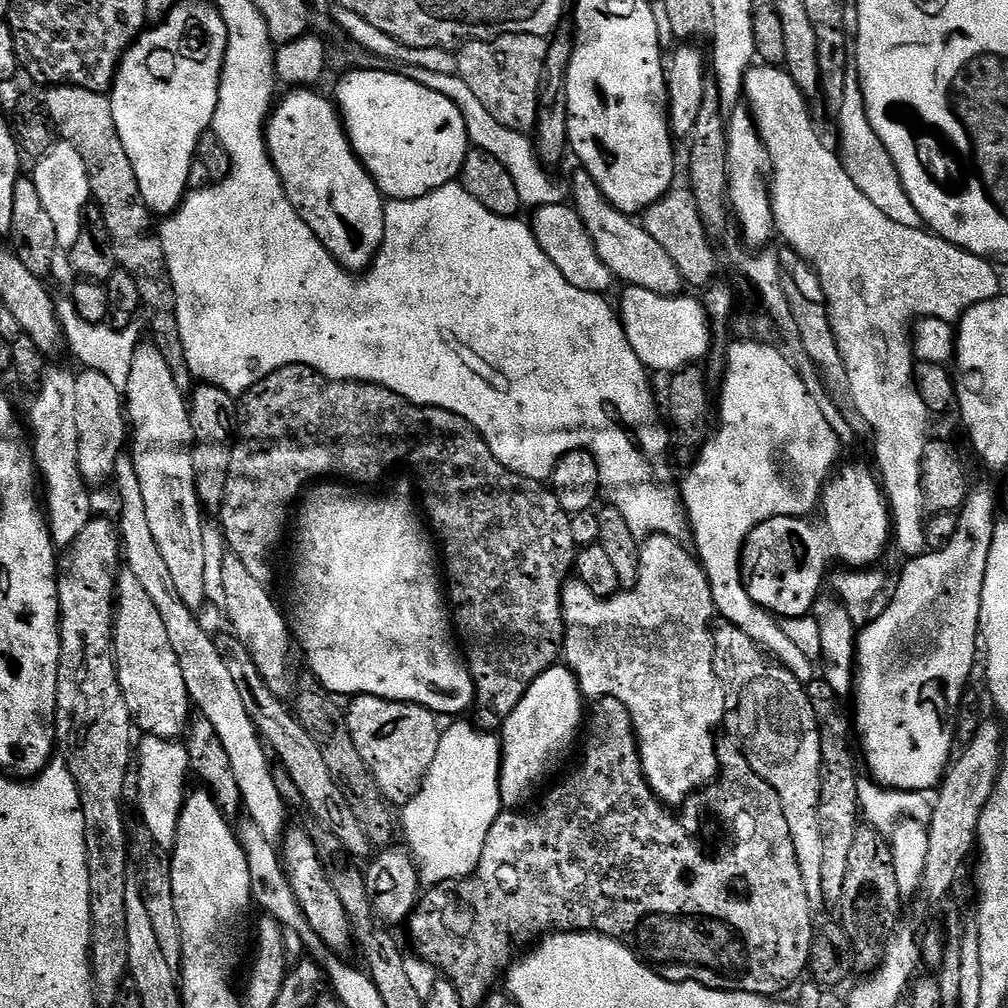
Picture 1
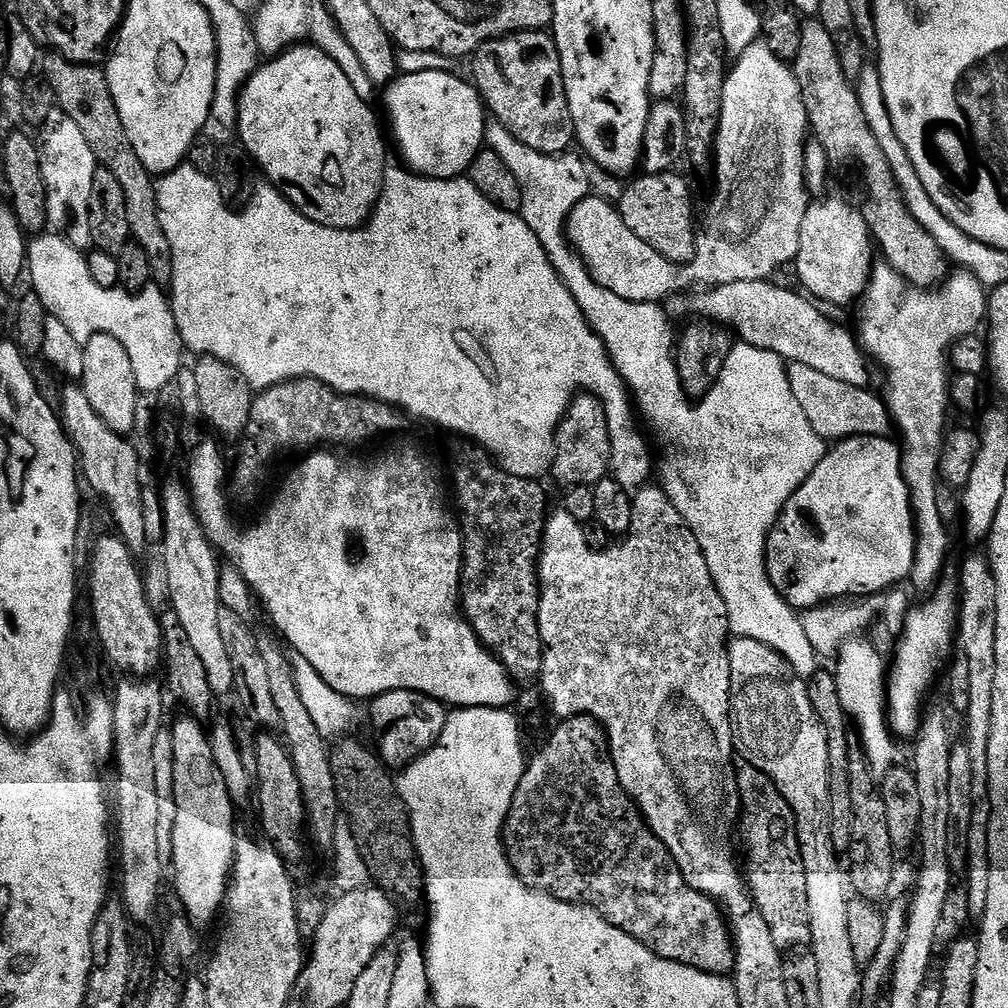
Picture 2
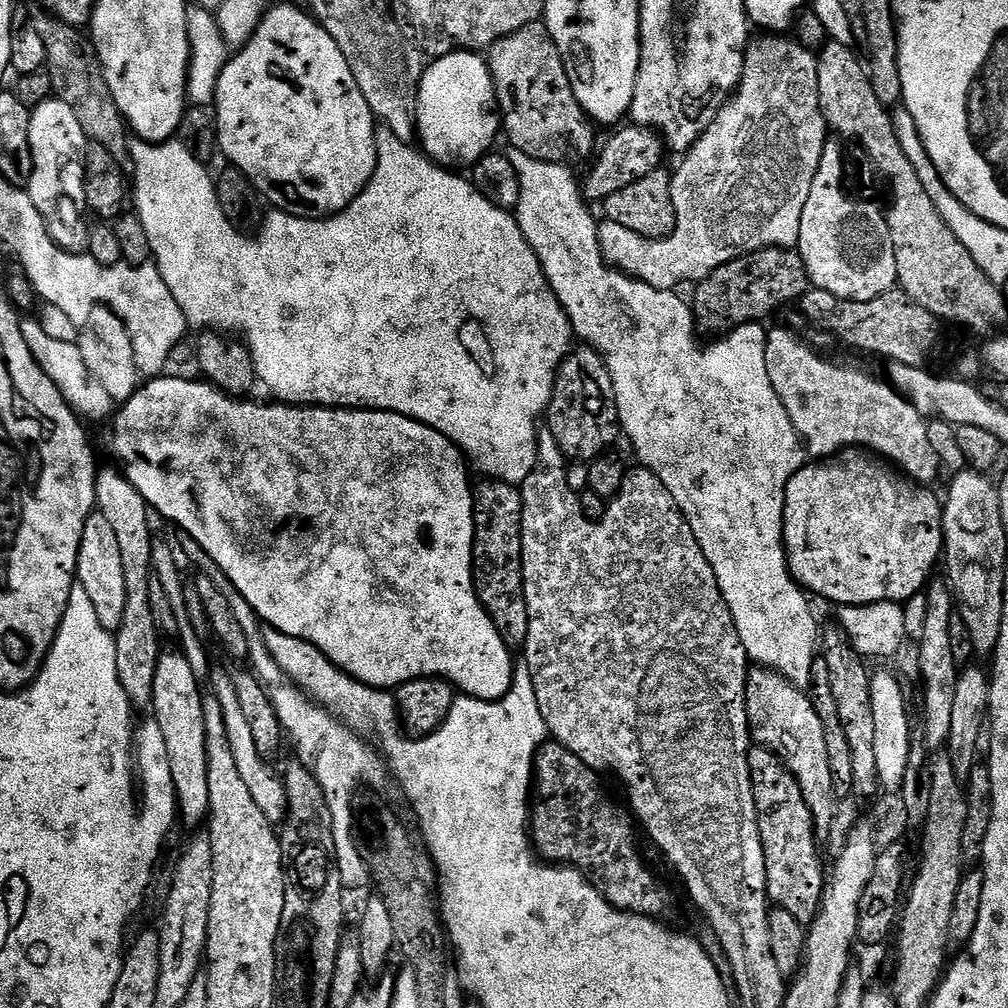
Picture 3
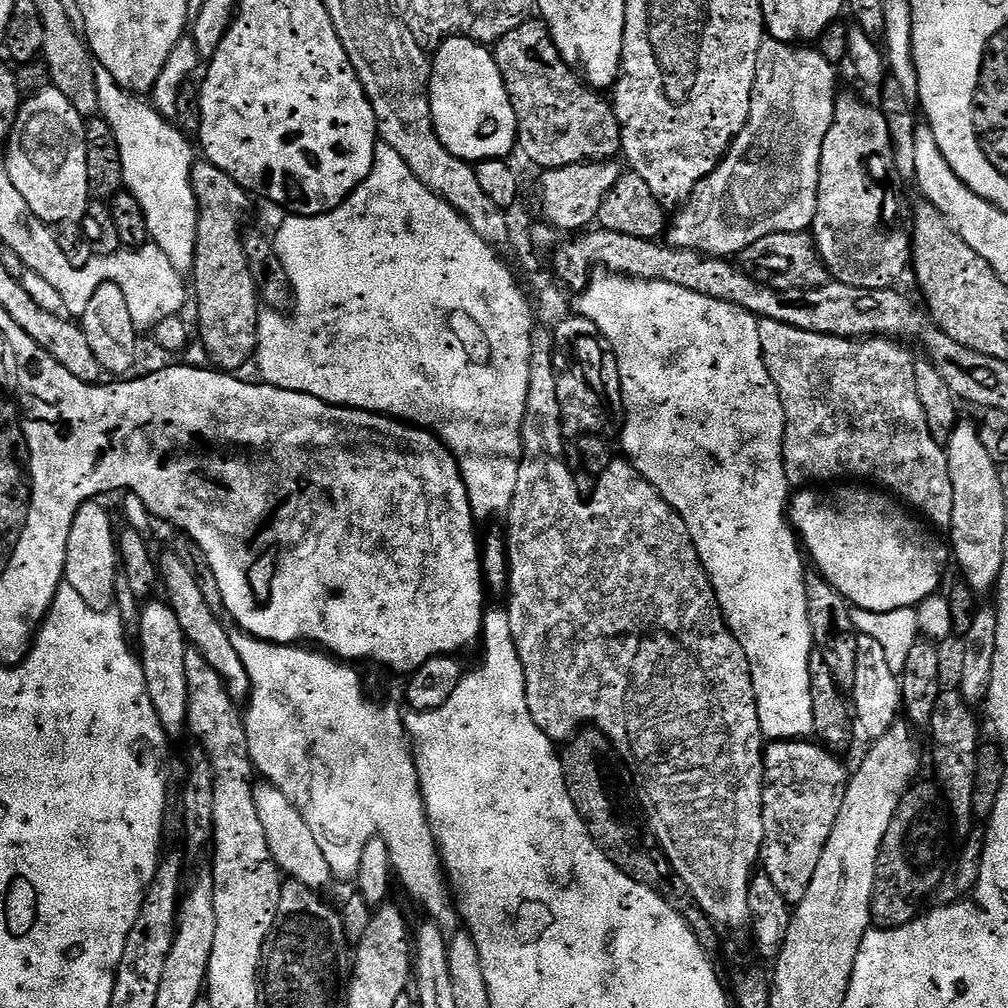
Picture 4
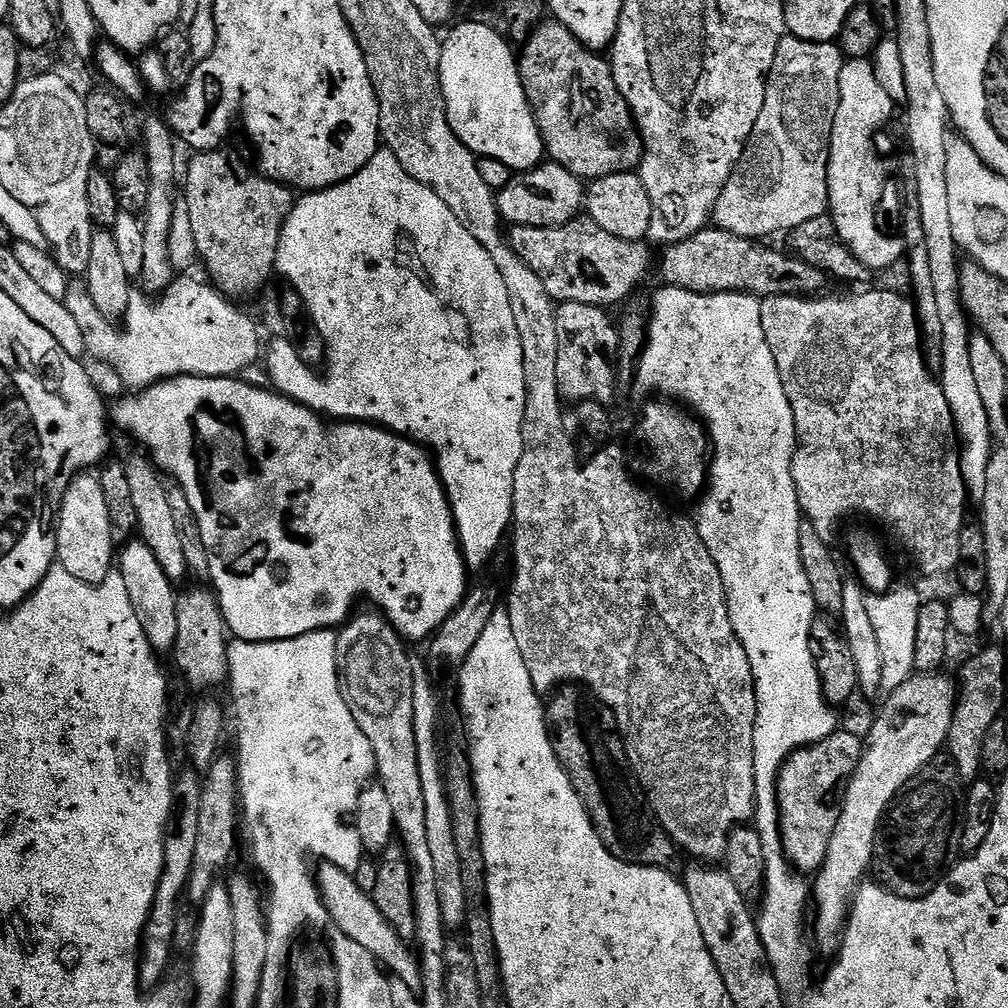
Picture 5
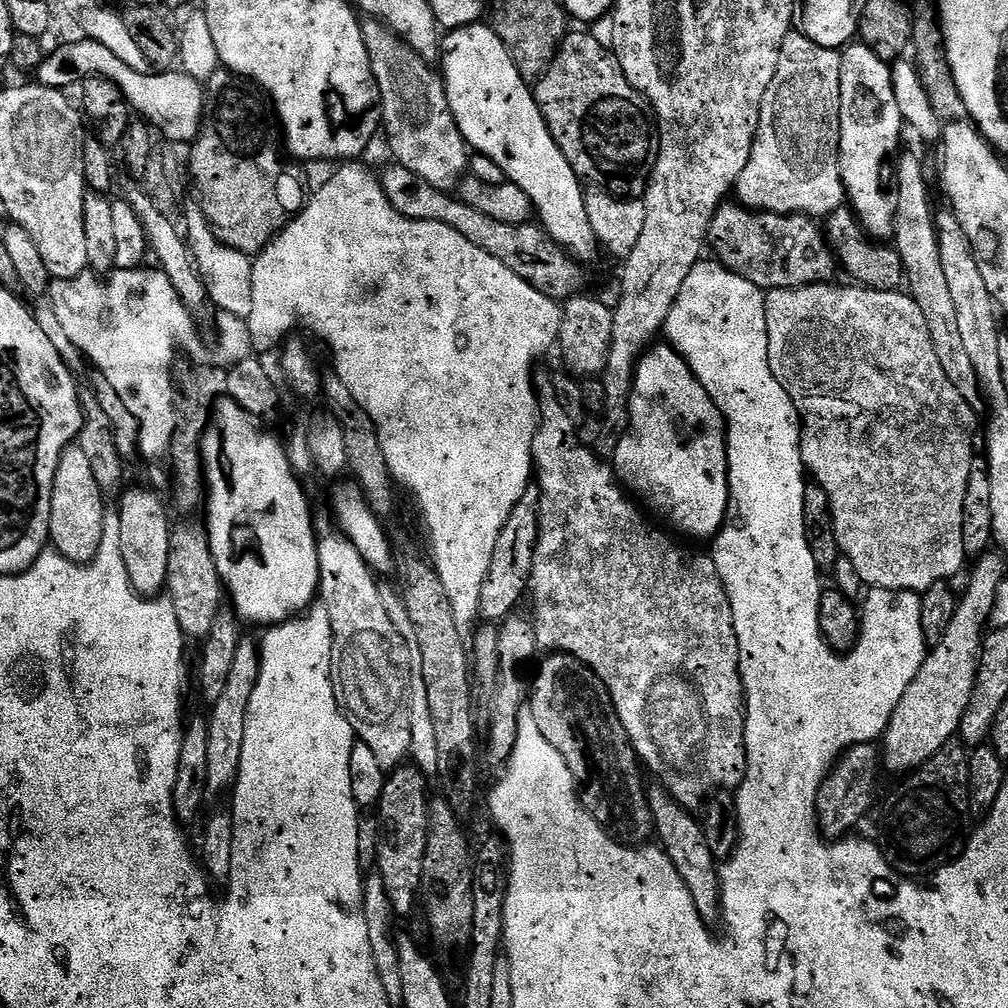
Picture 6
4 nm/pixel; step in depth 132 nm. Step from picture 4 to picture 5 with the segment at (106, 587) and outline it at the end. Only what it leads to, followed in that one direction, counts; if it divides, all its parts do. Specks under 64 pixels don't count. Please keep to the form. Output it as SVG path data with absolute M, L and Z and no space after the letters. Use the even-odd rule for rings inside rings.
M80 474L65 490L60 500L56 533L56 560L59 567L74 580L100 584L114 568L114 545L111 540L110 515L106 488L92 474Z

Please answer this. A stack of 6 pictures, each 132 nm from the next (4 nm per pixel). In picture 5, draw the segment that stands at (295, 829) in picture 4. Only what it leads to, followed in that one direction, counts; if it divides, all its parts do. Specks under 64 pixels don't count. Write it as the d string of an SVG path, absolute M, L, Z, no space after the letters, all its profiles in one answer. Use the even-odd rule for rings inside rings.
M327 862L319 866L320 869L315 869L314 879L320 890L320 901L324 904L324 909L328 911L328 920L330 924L333 924L331 927L341 932L345 940L358 942L358 946L370 950L370 954L374 954L374 958L381 965L385 964L392 971L391 975L395 979L406 982L410 990L419 993L422 989L420 962L417 953L410 947L409 941L399 936L396 928L390 926L386 918L382 918L382 912L378 910L371 895L358 890L353 873L344 872L338 866Z

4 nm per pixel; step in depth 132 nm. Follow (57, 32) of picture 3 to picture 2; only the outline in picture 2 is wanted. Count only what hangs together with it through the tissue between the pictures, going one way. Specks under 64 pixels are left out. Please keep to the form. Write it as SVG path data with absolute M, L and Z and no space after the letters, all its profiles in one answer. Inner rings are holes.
M63 54L45 55L42 60L42 72L43 68L43 79L56 95L59 111L70 117L78 125L78 130L82 130L86 142L90 142L90 150L94 150L99 167L114 174L114 178L118 180L118 185L125 194L129 234L136 245L149 256L151 279L160 286L171 285L172 251L170 242L166 242L166 234L162 230L154 176L146 170L146 166L142 166L138 154L134 154L134 146L130 146L130 138L126 138L122 118L118 118L118 110L110 94L105 69L94 64L75 64L67 60Z

